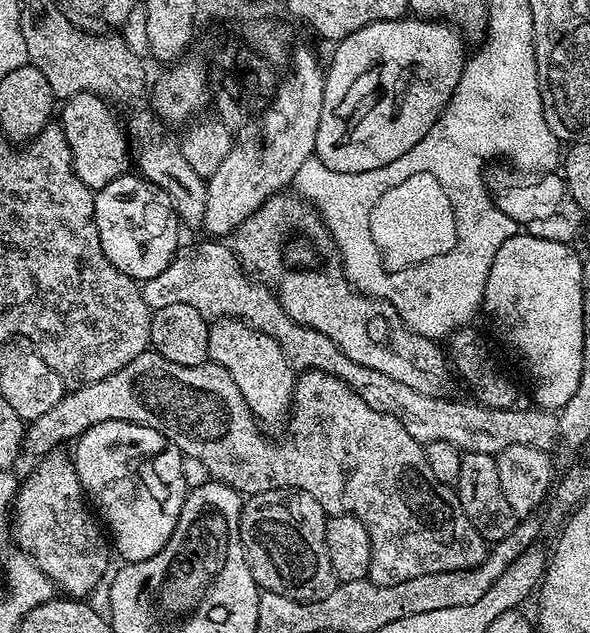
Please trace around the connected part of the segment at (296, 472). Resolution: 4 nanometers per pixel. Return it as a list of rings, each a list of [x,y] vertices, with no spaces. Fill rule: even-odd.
[[[149,349],[138,353],[138,357],[118,369],[118,373],[110,373],[110,377],[102,377],[102,381],[69,390],[54,409],[31,420],[24,432],[23,450],[27,454],[29,451],[33,457],[49,455],[79,439],[86,429],[102,421],[137,423],[162,432],[170,442],[178,445],[181,455],[202,461],[215,482],[230,485],[241,496],[287,487],[310,493],[314,501],[322,505],[325,516],[358,517],[370,533],[372,552],[367,578],[378,585],[398,585],[398,581],[410,581],[410,577],[422,577],[426,573],[470,569],[488,556],[490,544],[480,536],[478,529],[474,529],[470,517],[466,517],[457,488],[434,477],[434,469],[430,469],[430,461],[424,452],[425,444],[410,437],[394,416],[368,405],[358,397],[358,393],[354,393],[354,389],[350,389],[350,385],[346,385],[346,381],[330,373],[299,372],[284,439],[267,439],[242,393],[238,393],[234,377],[230,377],[226,369],[211,361],[197,367],[174,365],[174,361],[166,361],[166,357]]]

